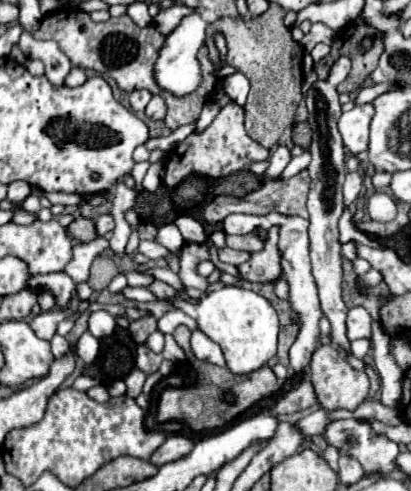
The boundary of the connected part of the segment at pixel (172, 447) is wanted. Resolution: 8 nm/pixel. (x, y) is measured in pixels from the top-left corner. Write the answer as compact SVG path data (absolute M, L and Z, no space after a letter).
M172 434L166 438L166 442L152 454L150 462L156 464L156 466L164 466L168 462L174 462L178 458L184 458L190 450L194 448L192 440L186 438L186 436L180 436L180 434Z

